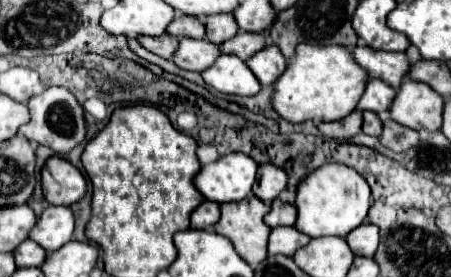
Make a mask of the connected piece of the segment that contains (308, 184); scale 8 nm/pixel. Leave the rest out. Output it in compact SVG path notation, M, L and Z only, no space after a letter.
M325 164L309 178L303 178L297 188L297 224L295 228L311 238L341 236L345 238L353 228L363 224L371 206L371 188L361 174L343 164Z

